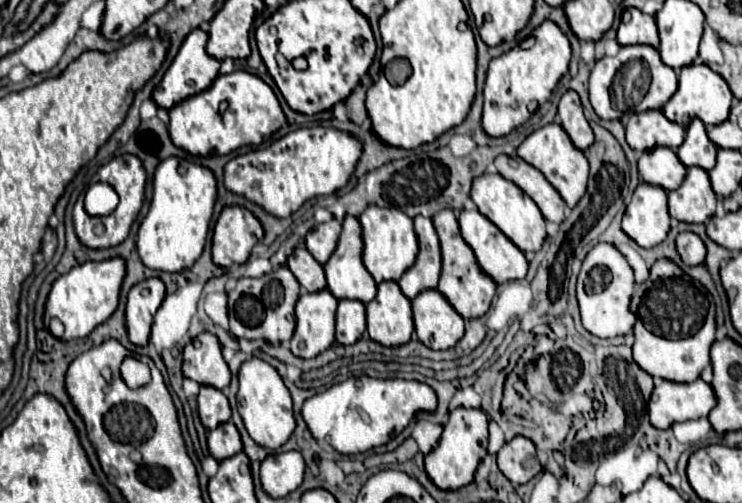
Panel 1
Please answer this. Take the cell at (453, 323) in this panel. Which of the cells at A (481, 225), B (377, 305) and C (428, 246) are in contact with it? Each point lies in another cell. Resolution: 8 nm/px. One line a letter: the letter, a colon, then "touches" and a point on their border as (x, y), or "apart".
A: apart
B: touches (412, 319)
C: touches (423, 291)

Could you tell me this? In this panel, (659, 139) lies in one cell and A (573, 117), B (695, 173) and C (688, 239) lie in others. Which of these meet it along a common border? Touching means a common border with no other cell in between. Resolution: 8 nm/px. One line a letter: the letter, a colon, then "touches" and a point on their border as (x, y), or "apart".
A: apart
B: apart
C: apart

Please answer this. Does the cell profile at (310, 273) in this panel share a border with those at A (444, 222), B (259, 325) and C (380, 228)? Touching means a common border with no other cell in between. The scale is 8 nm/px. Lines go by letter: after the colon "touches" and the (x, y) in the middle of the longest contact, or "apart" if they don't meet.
A: apart
B: touches (294, 276)
C: apart

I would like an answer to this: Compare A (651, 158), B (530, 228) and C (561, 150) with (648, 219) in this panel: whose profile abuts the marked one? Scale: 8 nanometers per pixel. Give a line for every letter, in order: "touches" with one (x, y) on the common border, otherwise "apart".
A: touches (655, 185)
B: apart
C: apart

